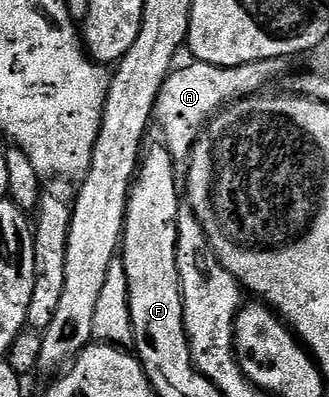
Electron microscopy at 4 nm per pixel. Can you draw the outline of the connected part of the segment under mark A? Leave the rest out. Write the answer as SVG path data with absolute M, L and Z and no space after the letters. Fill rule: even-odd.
M263 59L237 67L219 67L209 63L188 61L185 67L177 66L166 77L156 102L155 122L164 130L163 142L172 154L173 160L184 161L192 154L192 147L200 132L208 126L209 119L225 105L237 100L255 96L267 83L280 75L279 59Z

